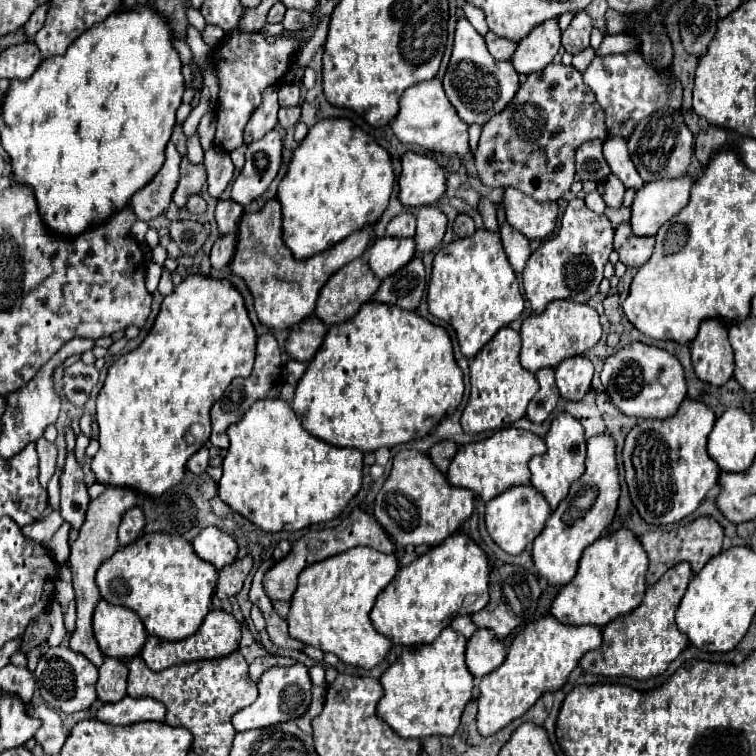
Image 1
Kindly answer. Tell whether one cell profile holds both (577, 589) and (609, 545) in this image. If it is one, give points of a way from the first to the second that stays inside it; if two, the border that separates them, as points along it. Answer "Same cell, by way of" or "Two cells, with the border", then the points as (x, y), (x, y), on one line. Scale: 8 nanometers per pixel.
Same cell, by way of (603, 576)

